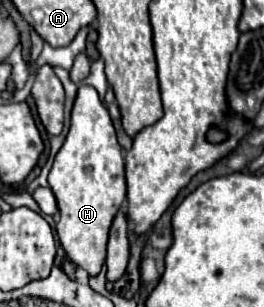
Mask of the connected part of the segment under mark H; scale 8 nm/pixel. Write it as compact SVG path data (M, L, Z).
M82 85L72 109L72 123L66 141L48 173L48 185L58 201L56 235L66 257L88 275L98 275L106 261L108 231L114 215L126 199L124 155L106 107L94 87Z

